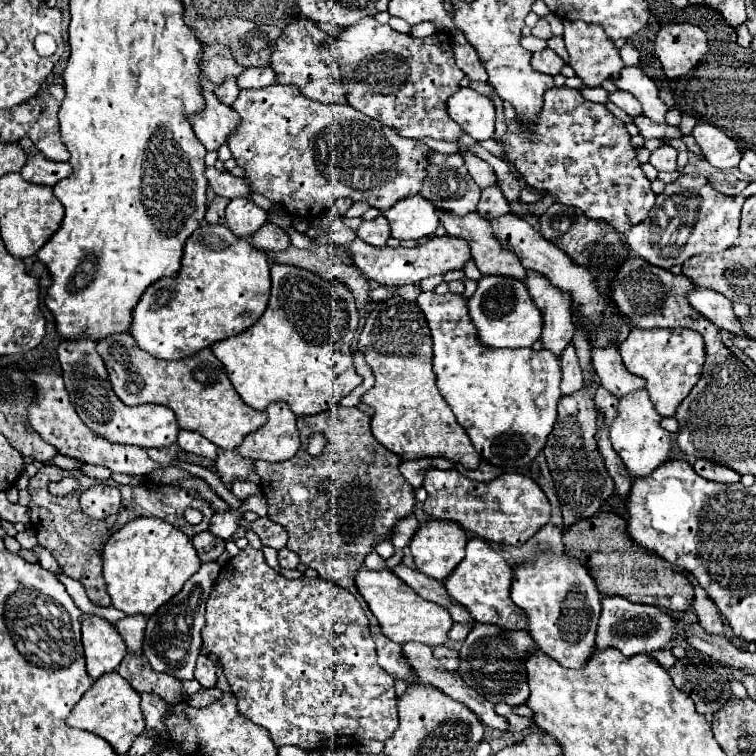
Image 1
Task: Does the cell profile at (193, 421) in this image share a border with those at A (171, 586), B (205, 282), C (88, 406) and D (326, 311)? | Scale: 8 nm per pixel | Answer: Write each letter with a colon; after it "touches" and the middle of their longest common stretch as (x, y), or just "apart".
A: apart
B: touches (159, 357)
C: touches (123, 401)
D: touches (232, 383)

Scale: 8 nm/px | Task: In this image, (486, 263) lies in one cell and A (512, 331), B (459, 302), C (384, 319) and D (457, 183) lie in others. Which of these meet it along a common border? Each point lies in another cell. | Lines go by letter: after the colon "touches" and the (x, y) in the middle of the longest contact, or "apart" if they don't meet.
A: touches (505, 276)
B: apart
C: apart
D: touches (454, 214)

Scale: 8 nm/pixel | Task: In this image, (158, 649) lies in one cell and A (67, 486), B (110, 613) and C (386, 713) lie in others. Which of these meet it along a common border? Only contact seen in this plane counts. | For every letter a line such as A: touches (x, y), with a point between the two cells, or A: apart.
A: apart
B: apart
C: touches (208, 596)

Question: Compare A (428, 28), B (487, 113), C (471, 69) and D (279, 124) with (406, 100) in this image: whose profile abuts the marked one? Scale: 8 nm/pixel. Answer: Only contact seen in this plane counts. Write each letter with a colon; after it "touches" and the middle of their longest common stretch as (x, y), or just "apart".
A: touches (421, 37)
B: touches (449, 115)
C: touches (454, 56)
D: touches (381, 123)

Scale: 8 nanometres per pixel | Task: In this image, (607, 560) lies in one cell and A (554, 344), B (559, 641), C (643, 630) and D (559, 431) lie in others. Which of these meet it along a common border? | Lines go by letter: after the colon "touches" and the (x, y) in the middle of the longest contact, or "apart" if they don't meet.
A: apart
B: touches (586, 569)
C: touches (640, 603)
D: touches (580, 520)

